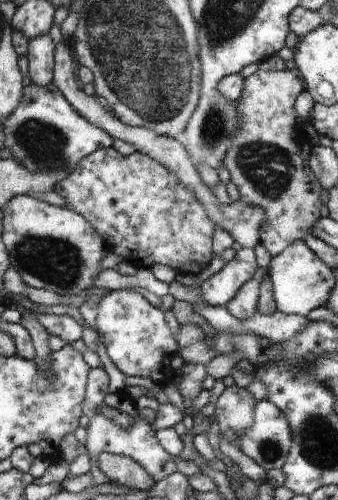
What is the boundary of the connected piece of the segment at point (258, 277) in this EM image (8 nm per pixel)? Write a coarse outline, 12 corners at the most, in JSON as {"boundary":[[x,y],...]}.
{"boundary":[[260,268],[225,306],[234,318],[248,320],[258,312]]}

